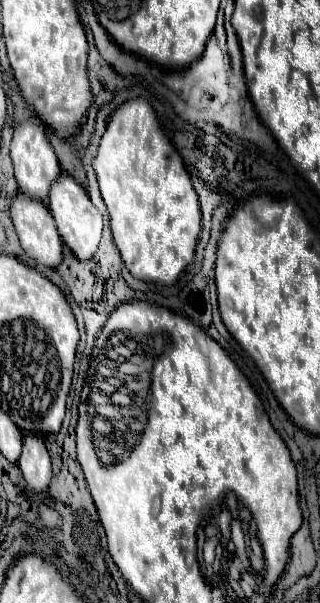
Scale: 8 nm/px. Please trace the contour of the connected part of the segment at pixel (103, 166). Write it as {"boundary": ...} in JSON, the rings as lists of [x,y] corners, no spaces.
{"boundary":[[[132,98],[124,102],[108,120],[106,132],[100,138],[98,150],[92,160],[94,172],[100,182],[100,192],[110,214],[114,242],[132,276],[146,282],[174,284],[180,272],[192,262],[194,248],[200,234],[202,218],[200,218],[198,194],[184,168],[182,156],[178,156],[178,160],[174,156],[178,156],[178,150],[164,134],[150,102],[146,98]]]}

